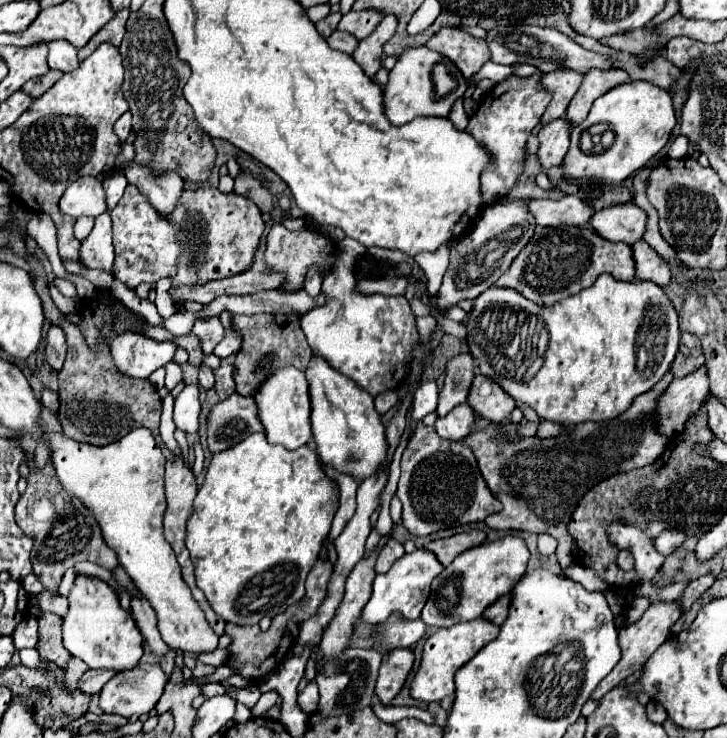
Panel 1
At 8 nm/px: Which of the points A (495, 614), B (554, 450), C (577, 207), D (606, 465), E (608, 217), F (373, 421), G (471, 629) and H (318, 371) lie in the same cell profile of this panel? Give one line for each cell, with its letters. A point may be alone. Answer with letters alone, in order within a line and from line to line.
A
B D
C
E
F H
G

